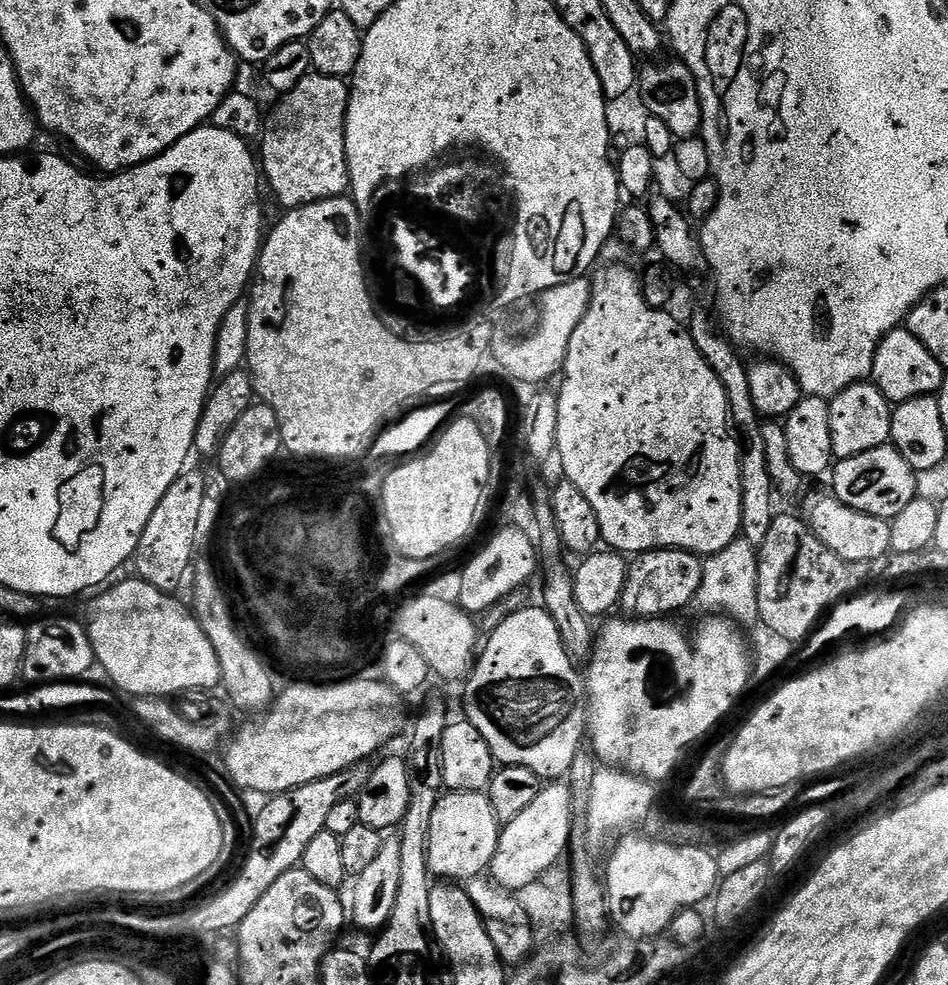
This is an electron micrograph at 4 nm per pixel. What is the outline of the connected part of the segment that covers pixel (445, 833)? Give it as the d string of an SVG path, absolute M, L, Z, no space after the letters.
M445 791L430 821L429 872L444 882L471 882L485 875L491 869L494 850L498 850L501 827L487 791Z

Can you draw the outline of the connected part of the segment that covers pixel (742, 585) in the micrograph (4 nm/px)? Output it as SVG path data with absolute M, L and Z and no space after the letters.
M738 538L718 554L704 560L702 586L694 601L704 614L723 614L741 625L759 621L757 545Z

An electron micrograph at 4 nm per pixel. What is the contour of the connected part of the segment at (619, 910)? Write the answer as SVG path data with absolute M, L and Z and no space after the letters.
M625 835L615 845L616 853L608 864L608 874L606 870L610 920L632 936L628 938L656 938L671 929L678 912L699 905L699 900L708 900L713 895L718 884L716 856L708 853L704 846L677 847L672 842L651 844L632 835Z

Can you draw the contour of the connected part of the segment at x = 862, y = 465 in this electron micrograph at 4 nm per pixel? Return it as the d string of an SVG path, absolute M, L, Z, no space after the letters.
M891 443L866 450L866 454L858 454L854 458L836 460L831 476L831 491L836 499L862 514L870 514L889 522L917 496L918 473Z

